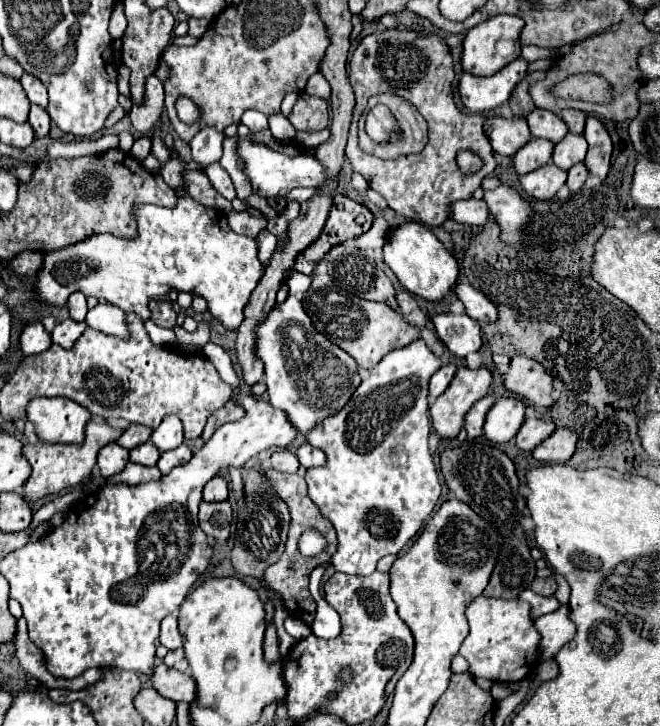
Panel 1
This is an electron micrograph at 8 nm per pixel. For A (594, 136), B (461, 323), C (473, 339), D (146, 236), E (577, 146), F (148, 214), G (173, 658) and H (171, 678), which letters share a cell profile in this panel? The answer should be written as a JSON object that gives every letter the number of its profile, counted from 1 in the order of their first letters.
{"A":1,"B":2,"C":2,"D":3,"E":4,"F":3,"G":5,"H":6}

